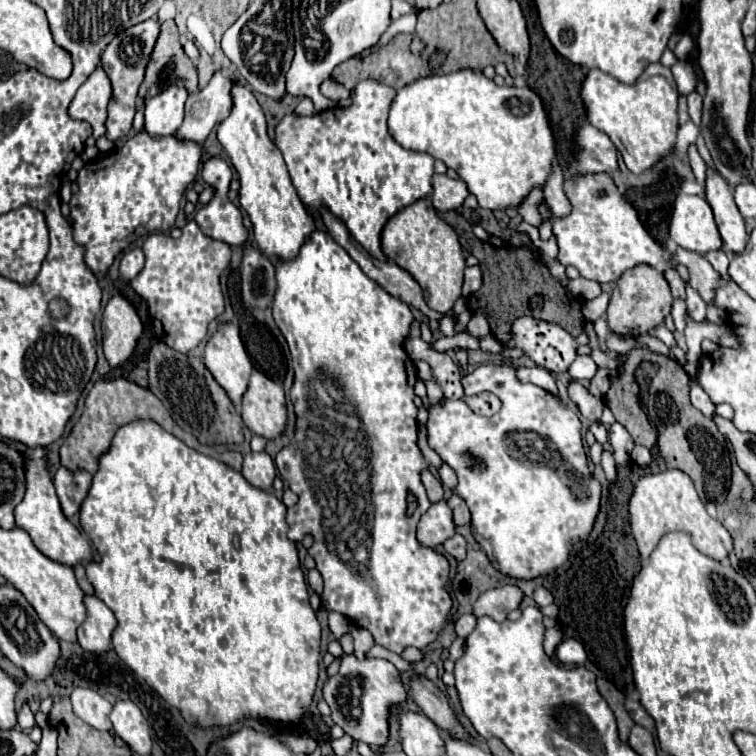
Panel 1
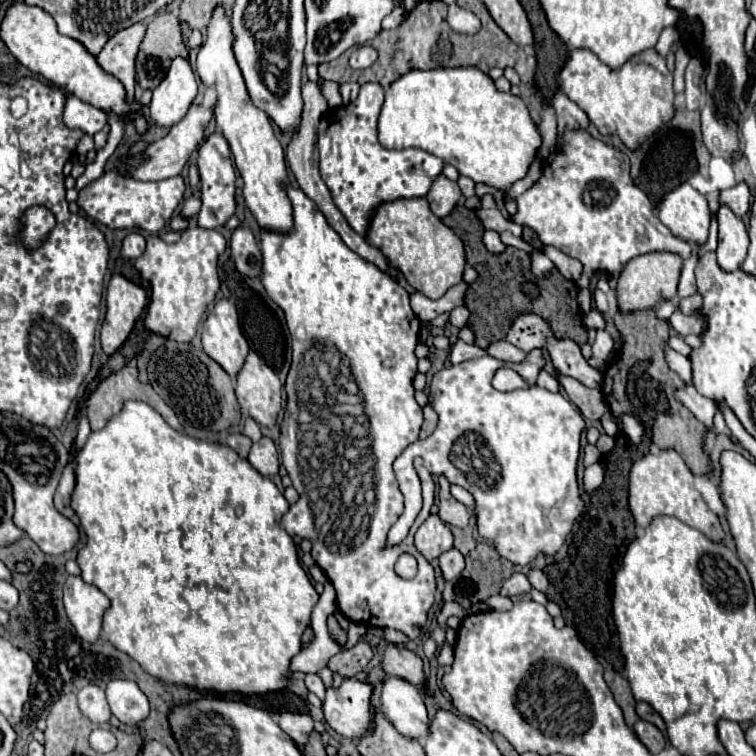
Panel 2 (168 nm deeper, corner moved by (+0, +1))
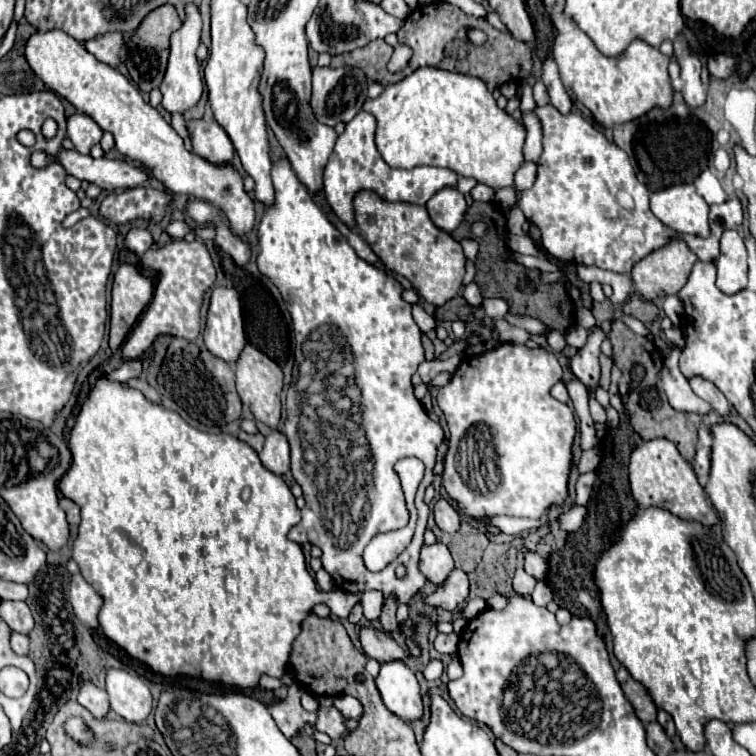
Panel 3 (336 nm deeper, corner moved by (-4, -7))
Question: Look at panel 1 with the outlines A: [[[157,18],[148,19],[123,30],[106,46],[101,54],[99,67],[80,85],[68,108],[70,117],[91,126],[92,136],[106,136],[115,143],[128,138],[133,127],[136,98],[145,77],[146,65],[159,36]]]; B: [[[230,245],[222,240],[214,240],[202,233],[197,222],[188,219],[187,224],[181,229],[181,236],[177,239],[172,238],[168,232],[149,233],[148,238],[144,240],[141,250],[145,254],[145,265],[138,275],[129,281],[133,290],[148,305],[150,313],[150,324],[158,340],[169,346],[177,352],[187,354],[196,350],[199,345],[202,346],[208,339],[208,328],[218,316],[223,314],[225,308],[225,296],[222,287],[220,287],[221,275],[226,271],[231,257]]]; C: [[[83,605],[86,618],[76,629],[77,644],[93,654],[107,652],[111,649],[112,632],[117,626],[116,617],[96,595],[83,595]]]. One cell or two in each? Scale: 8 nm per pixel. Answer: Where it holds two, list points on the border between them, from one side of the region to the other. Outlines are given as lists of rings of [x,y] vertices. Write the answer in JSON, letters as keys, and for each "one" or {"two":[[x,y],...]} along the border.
{"A":{"two":[[98,67],[109,79],[111,89],[110,97],[106,104],[105,134]]},"B":"one","C":"one"}

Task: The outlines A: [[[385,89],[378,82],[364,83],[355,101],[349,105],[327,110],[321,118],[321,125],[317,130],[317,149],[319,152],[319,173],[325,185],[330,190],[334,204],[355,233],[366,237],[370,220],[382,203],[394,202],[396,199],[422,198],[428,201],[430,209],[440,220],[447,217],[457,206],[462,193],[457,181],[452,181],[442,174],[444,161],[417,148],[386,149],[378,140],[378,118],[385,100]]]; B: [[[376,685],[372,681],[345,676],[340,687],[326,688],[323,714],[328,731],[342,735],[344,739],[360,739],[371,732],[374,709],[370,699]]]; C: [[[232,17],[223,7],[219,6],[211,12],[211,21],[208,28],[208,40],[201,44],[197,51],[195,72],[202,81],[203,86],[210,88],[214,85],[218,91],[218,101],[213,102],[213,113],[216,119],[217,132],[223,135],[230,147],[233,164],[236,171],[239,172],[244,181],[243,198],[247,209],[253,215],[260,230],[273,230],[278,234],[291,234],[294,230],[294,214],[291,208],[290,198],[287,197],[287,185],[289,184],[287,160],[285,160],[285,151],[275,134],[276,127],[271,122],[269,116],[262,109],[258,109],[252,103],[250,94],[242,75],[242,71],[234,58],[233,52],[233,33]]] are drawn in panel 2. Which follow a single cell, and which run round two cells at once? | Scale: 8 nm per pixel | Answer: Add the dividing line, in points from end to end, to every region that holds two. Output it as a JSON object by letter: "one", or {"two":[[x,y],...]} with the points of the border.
{"A":{"two":[[441,174],[431,183],[425,196]]},"B":"one","C":"one"}

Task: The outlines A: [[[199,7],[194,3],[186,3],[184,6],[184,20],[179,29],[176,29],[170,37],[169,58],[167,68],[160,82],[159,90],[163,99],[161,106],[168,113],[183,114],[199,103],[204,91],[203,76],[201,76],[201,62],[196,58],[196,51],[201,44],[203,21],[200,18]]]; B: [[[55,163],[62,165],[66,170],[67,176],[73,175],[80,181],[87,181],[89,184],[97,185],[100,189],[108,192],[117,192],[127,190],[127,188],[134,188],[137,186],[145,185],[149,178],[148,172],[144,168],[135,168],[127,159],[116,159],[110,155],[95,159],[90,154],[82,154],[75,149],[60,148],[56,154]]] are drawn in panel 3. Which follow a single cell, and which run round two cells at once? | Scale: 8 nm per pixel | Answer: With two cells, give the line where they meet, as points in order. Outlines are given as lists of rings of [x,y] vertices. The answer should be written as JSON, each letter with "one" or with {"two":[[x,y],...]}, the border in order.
{"A":"one","B":"one"}

